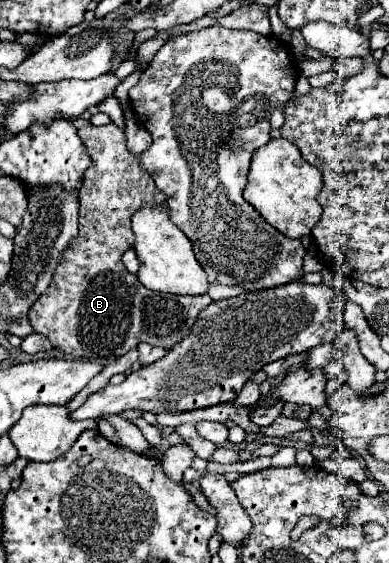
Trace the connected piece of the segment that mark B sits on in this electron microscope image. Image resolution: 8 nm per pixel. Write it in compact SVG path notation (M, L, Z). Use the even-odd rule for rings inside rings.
M108 123L104 127L94 127L94 125L88 125L88 127L82 127L78 131L80 139L84 141L86 149L88 149L88 155L92 157L92 169L86 171L84 175L84 185L80 189L80 217L78 217L78 225L80 225L80 233L78 237L72 241L72 249L66 249L62 259L60 259L60 265L56 267L56 273L54 273L54 279L50 283L50 287L46 289L44 295L38 297L38 301L32 305L32 309L28 311L28 319L34 327L36 333L42 333L46 335L56 349L60 349L62 353L66 355L72 355L72 357L86 357L86 359L116 359L116 357L122 357L124 353L128 353L130 349L136 349L140 343L150 343L154 347L164 347L164 349L172 349L174 345L178 345L182 339L188 337L188 333L192 333L194 329L194 323L200 315L200 311L204 311L204 307L208 307L212 303L212 299L208 295L164 295L164 293L156 293L152 289L146 289L144 285L140 285L138 277L134 273L130 273L124 263L122 263L122 255L128 247L132 247L132 241L134 241L134 233L132 233L132 227L130 227L130 217L140 209L142 201L164 201L164 193L156 189L154 181L152 181L152 175L140 165L140 155L134 155L128 145L126 145L126 137L124 137L124 131L116 125L116 123Z

